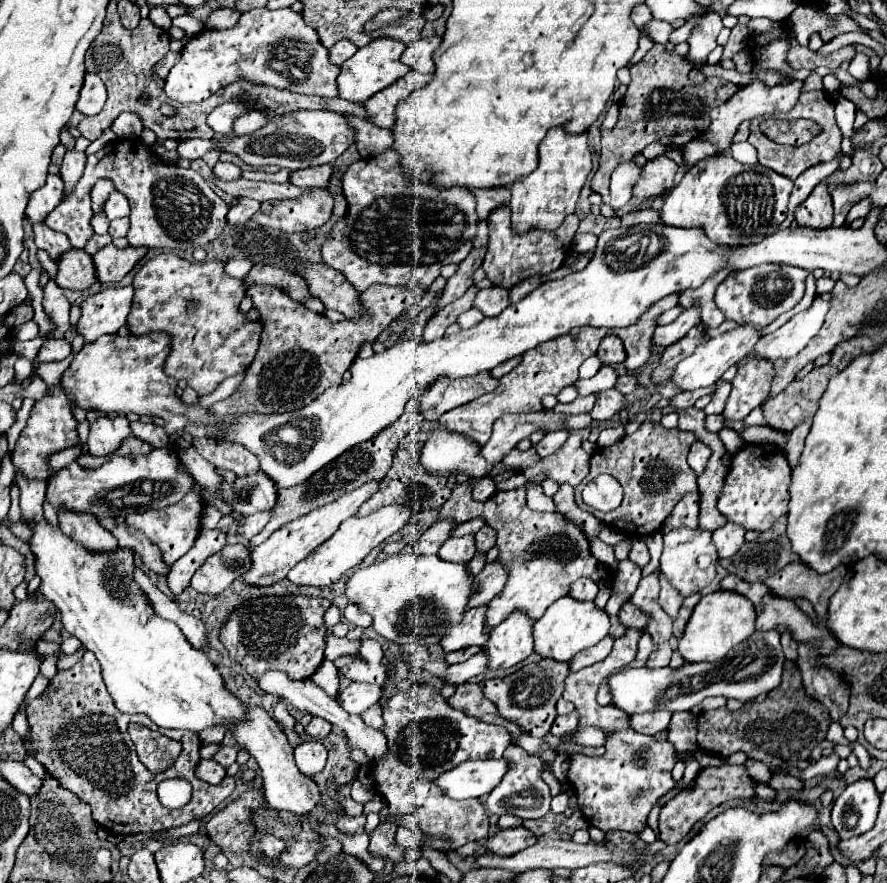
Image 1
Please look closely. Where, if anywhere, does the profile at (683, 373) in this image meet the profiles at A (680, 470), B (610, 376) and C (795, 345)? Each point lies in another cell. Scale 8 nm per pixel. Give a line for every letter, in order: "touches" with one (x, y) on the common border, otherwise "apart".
A: apart
B: apart
C: touches (755, 344)

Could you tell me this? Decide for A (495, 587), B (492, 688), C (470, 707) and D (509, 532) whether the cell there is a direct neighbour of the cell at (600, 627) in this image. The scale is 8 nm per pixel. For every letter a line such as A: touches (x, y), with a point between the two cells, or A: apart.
A: apart
B: touches (553, 660)
C: apart
D: touches (550, 605)

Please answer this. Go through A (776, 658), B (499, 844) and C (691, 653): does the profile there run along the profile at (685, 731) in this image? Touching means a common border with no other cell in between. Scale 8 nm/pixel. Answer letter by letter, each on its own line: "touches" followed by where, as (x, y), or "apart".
A: touches (681, 711)
B: apart
C: apart

